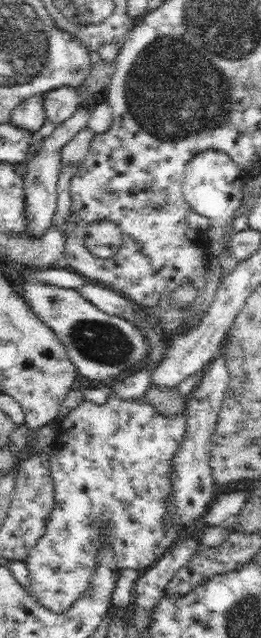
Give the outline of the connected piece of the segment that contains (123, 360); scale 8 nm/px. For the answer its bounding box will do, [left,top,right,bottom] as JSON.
[22,272,151,382]

